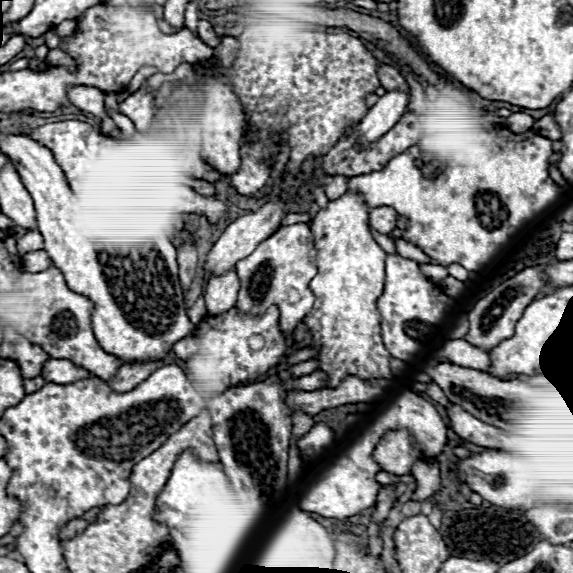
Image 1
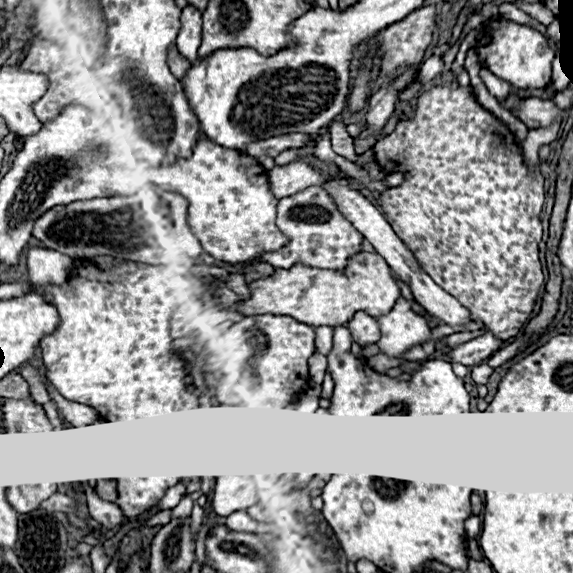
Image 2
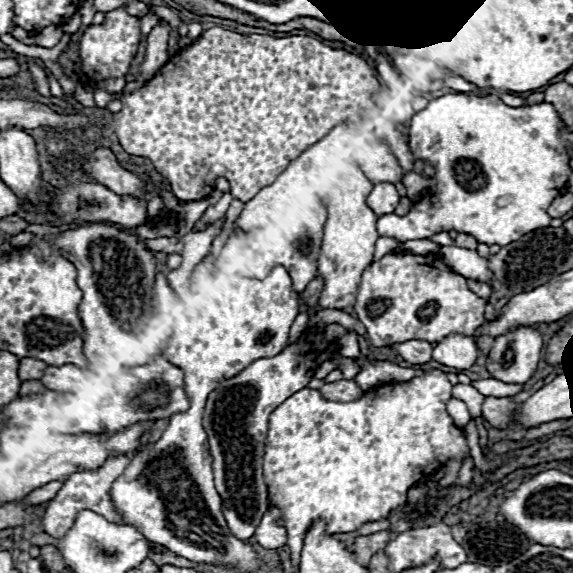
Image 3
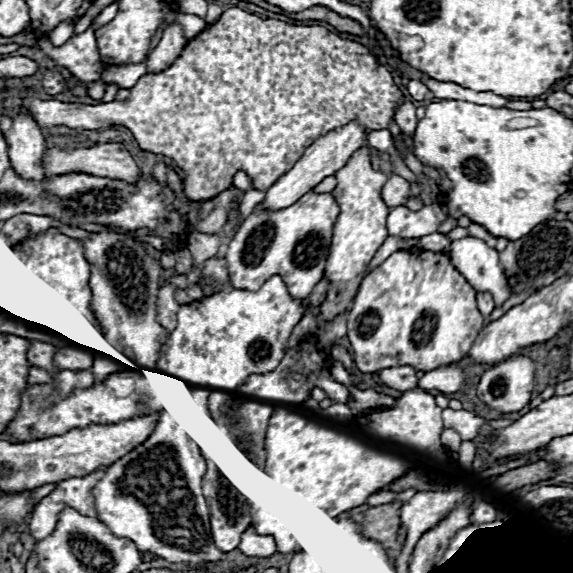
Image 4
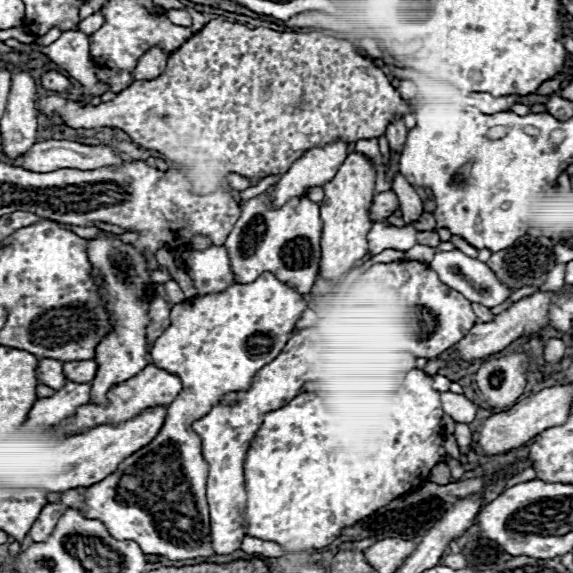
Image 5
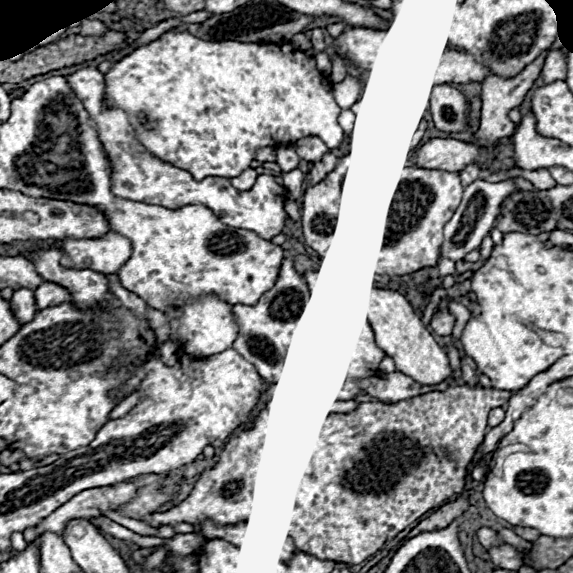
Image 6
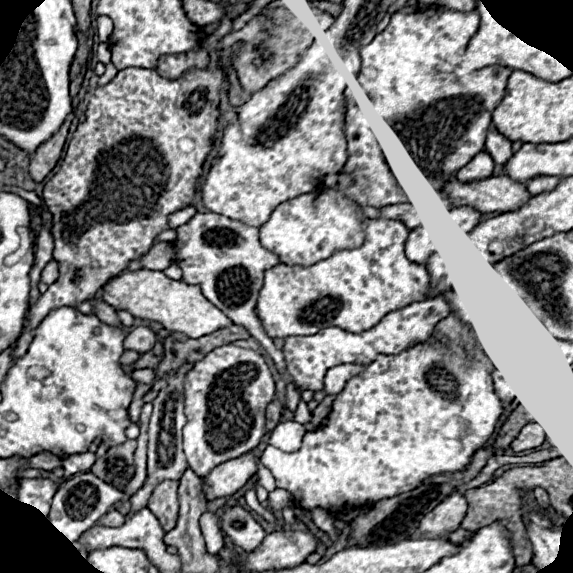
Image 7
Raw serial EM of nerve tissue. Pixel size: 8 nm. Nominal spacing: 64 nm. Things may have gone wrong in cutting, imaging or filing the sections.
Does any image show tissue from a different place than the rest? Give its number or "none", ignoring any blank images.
none

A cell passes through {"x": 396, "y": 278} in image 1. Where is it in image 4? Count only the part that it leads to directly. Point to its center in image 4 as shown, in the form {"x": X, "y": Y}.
{"x": 402, "y": 311}

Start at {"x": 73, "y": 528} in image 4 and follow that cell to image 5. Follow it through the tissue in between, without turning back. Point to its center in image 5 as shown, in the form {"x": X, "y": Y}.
{"x": 51, "y": 564}

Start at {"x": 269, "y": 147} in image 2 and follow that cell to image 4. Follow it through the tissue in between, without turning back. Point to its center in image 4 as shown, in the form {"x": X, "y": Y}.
{"x": 168, "y": 307}

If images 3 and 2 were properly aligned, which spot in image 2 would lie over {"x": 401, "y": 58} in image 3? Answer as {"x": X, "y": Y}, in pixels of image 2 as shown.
{"x": 524, "y": 361}

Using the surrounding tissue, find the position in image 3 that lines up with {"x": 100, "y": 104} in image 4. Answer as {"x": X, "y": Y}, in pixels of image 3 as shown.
{"x": 86, "y": 110}

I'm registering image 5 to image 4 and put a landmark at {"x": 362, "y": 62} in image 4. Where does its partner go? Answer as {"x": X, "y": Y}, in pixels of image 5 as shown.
{"x": 358, "y": 62}

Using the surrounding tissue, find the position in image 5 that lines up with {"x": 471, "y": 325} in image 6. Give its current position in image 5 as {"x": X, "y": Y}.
{"x": 417, "y": 187}

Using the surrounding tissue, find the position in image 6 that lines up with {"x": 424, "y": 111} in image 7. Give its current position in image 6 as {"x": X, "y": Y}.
{"x": 71, "y": 367}

